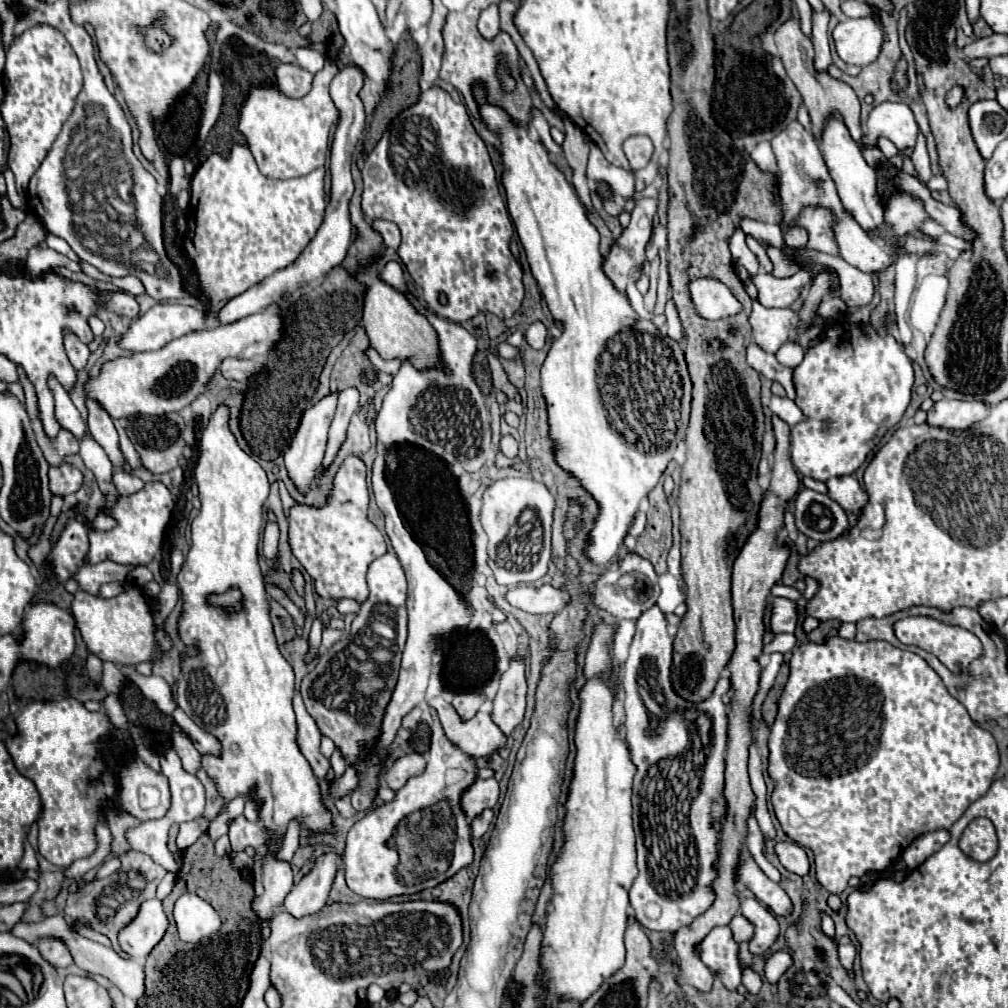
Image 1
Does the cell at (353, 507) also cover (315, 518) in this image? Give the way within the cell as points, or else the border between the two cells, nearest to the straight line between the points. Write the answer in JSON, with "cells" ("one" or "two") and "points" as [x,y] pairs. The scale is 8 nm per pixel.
{"cells":"one","points":[[334,514]]}

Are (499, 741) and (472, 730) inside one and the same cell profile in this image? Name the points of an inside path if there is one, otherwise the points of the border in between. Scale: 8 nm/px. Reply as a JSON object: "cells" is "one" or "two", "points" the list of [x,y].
{"cells":"one","points":[[485,737]]}

